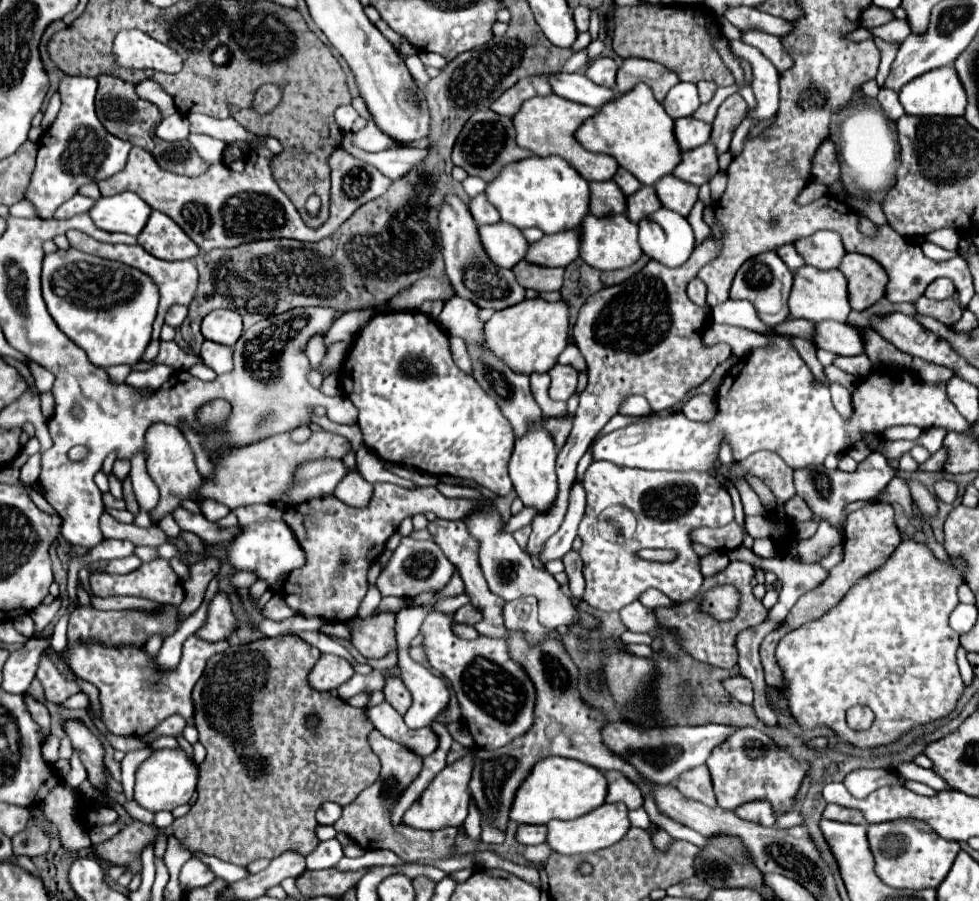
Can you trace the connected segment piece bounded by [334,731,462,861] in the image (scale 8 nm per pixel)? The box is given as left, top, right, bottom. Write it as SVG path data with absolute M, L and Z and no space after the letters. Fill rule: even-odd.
M376 731L370 733L370 745L372 745L372 751L378 755L378 759L382 763L380 777L376 779L374 785L366 787L350 805L344 807L344 813L334 823L334 829L348 833L354 839L354 843L360 845L364 851L368 851L368 849L388 849L388 851L396 853L402 861L446 859L446 857L452 857L452 855L462 857L462 855L456 853L456 841L454 841L456 829L454 827L446 827L446 829L438 829L438 831L420 831L420 829L406 827L402 823L398 827L390 825L388 807L402 793L402 789L406 789L410 785L410 779L414 779L414 775L418 775L418 771L422 769L422 757L405 746L386 739L384 735L380 735Z

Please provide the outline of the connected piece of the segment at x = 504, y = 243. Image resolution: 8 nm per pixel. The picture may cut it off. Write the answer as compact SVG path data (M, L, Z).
M494 223L478 227L480 243L496 267L514 267L528 247L528 241L522 237L520 229L510 223Z

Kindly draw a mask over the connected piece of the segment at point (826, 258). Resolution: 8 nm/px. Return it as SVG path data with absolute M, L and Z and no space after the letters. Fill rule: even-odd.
M816 231L814 235L794 243L794 247L804 261L816 269L834 269L846 255L840 237L834 231Z

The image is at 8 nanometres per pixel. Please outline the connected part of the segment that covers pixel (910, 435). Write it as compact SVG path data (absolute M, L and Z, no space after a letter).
M906 425L906 427L892 427L884 433L884 439L910 439L910 441L916 441L920 439L922 435L922 429L920 427L912 427L912 425Z

